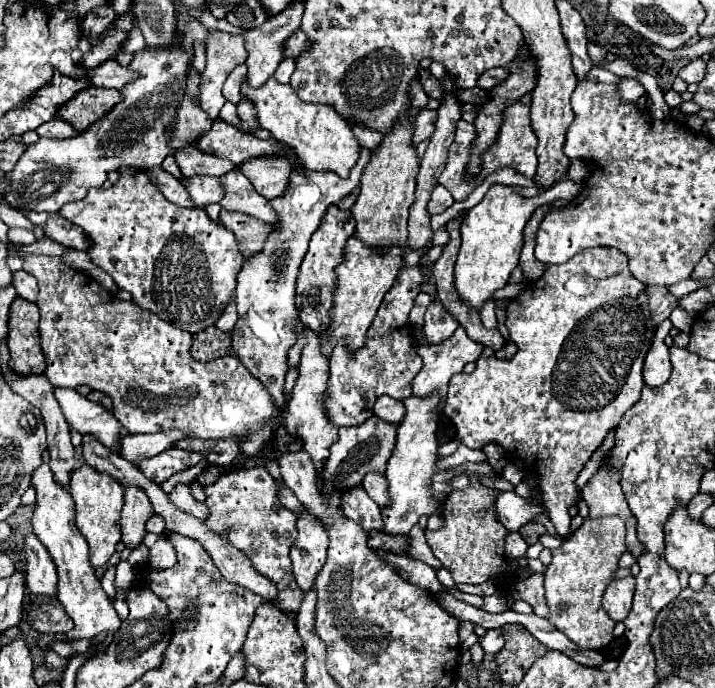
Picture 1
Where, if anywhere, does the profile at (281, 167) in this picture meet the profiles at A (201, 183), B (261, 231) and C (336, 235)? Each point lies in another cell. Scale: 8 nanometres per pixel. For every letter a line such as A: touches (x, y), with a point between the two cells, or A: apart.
A: apart
B: apart
C: apart

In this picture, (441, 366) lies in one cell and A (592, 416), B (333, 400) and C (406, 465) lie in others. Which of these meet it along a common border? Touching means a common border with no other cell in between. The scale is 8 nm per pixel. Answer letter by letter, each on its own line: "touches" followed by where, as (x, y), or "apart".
A: touches (447, 389)
B: touches (418, 371)
C: touches (430, 395)

